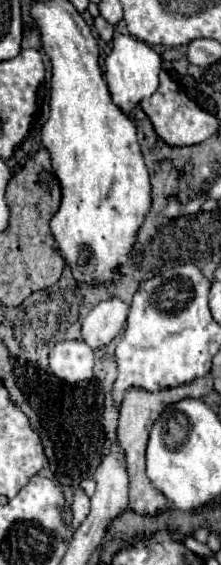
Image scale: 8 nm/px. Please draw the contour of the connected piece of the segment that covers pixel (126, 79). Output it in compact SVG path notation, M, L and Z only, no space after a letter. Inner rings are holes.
M118 34L112 40L112 52L106 56L104 68L106 68L106 72L104 72L106 84L108 84L108 90L110 90L114 104L120 106L122 112L130 114L134 104L138 104L142 98L148 98L150 94L156 92L158 72L162 68L162 58L146 42L130 36L130 34L126 34L126 36Z

